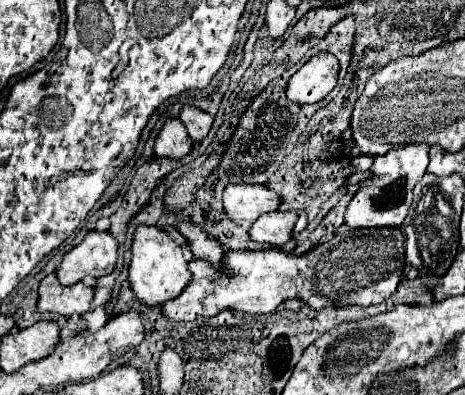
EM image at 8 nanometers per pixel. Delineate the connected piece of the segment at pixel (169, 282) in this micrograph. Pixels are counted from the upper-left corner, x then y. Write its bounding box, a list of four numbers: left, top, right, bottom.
[130,226,192,308]

